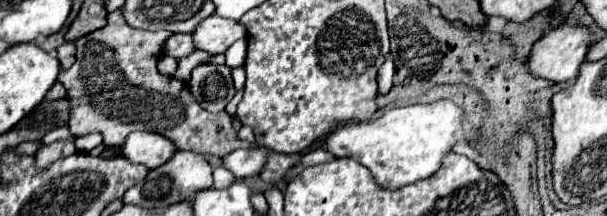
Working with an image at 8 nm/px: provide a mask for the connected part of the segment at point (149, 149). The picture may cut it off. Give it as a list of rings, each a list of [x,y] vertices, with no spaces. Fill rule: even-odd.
[[[133,132],[123,144],[123,156],[133,164],[145,164],[147,168],[157,168],[165,164],[177,148],[169,138],[155,132]]]

